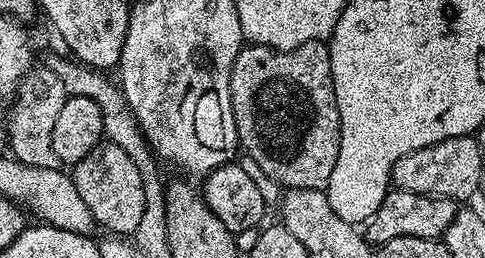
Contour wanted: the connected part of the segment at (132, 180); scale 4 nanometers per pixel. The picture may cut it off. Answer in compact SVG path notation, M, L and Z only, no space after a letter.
M101 141L93 151L86 153L86 157L82 157L82 161L74 164L71 177L76 182L82 201L86 201L86 209L90 209L93 220L99 226L101 223L113 236L128 237L133 234L142 218L146 198L142 176L122 147Z

